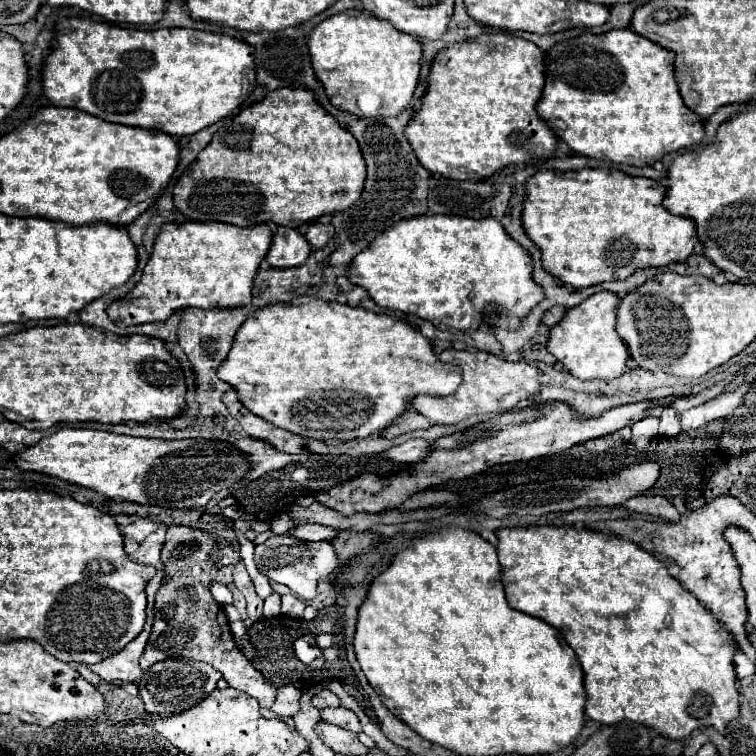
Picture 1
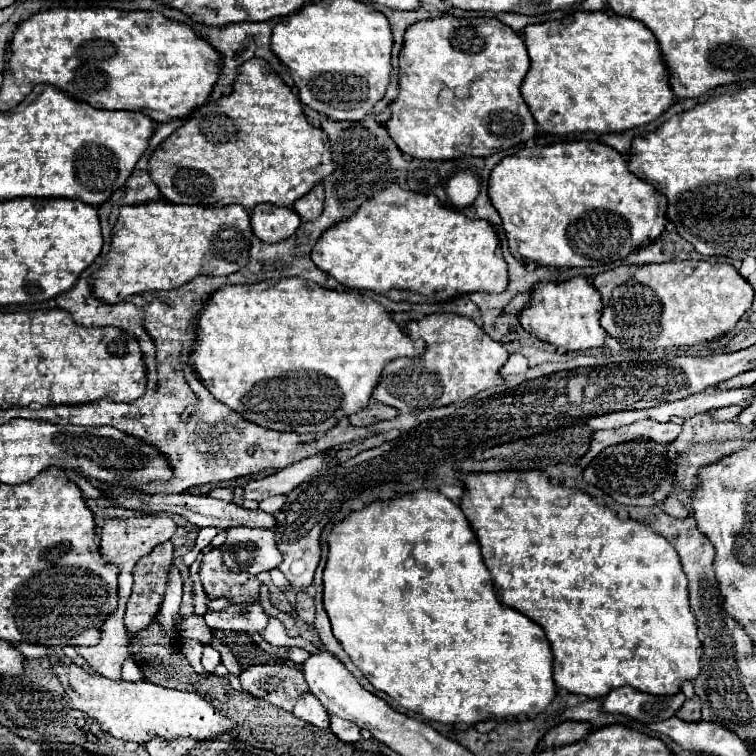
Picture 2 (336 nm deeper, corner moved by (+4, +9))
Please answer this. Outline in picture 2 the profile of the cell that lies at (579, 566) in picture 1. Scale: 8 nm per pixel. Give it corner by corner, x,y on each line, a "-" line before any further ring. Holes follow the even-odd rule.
483,472
483,474
465,474
461,476
465,482
465,496
461,498
461,510
471,522
473,532
479,538
481,552
485,558
485,566
489,568
493,576
494,588
498,600
519,610
521,614
529,614
531,620
535,620
539,626
543,626
553,654
555,654
555,668
553,668
553,678
559,688
569,690
571,694
585,696
587,700
601,700
605,698
611,690
621,688
621,686
633,686
639,692
655,694
655,696
675,696
681,692
681,684
687,680
695,680
701,672
701,642
697,638
697,622
695,616
691,614
689,608
689,592
687,592
687,578
681,572
679,556
675,548
663,540
657,532
653,532
649,526
637,522
637,520
619,520
615,512
611,512
605,506
599,506
589,494
563,488
557,484
551,484
549,478
539,472

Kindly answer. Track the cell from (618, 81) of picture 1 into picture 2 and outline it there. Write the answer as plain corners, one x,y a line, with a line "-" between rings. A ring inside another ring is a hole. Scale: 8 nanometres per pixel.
575,12
569,22
549,20
531,24
521,34
531,58
531,70
523,80
521,94
541,132
557,136
571,132
619,134
657,120
677,102
669,86
663,54
659,54
659,42
653,32
637,20
613,12

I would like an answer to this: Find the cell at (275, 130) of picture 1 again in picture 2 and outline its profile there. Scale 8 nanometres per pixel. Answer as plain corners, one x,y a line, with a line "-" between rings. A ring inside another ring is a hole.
247,60
247,64
239,68
233,92
197,108
149,160
151,178
159,186
161,196
169,202
213,208
239,204
247,210
257,204
291,208
295,200
303,198
315,184
327,178
331,170
335,170
335,162
331,160
331,148
327,148
327,134
307,122
299,96
265,60

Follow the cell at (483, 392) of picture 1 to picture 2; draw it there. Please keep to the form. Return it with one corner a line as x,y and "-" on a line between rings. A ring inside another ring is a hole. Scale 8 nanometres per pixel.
431,314
421,322
411,322
407,330
411,338
425,340
429,348
419,358
389,362
373,392
375,400
393,406
399,412
415,412
463,402
481,390
505,384
499,370
509,360
509,352
489,338
473,320
457,314

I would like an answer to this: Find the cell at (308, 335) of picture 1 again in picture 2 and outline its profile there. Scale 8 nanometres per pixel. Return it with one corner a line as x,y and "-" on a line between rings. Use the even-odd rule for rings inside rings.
301,278
257,284
221,286
197,320
199,346
189,364
205,388
249,422
281,432
327,432
343,418
367,408
385,364
395,358
415,358
427,350
423,340
411,340
375,300
357,292
337,292

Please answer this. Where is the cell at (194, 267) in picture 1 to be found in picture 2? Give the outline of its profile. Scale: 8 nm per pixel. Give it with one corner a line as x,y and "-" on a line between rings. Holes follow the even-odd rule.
171,202
121,206
117,224
113,228
113,244
107,254
107,264
97,272
97,278
93,280
93,294
107,304
117,304
133,294
179,288
201,274
229,276
247,266
251,236
253,236
251,220
243,206
205,208
205,206
177,206

